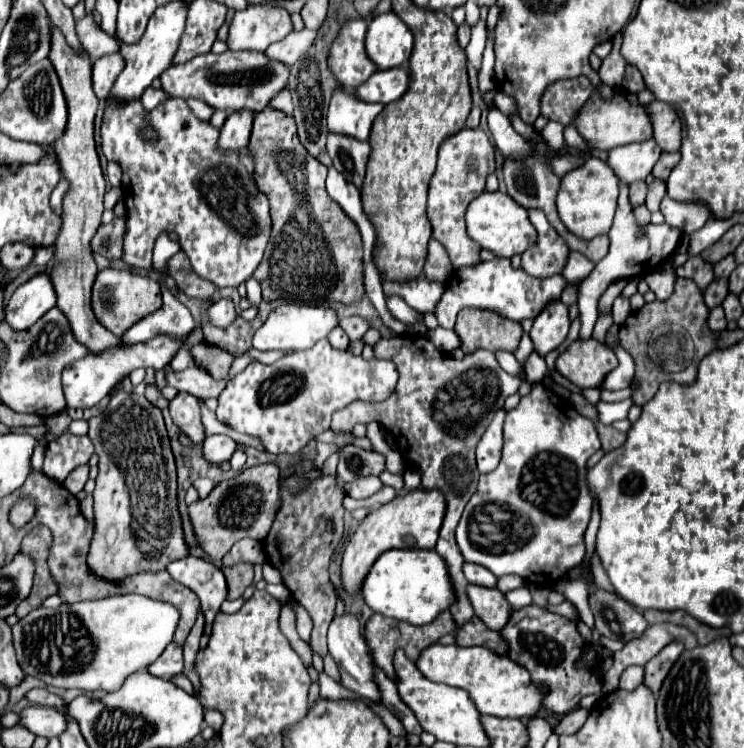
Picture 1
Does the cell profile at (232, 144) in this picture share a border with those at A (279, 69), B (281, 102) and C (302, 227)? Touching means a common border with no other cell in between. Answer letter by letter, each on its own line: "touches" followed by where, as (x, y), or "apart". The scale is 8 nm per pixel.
A: touches (241, 110)
B: apart
C: touches (250, 130)

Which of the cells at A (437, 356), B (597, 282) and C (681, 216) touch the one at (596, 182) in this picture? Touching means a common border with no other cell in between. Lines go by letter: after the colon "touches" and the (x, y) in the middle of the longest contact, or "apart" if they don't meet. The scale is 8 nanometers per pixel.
A: apart
B: touches (615, 208)
C: apart

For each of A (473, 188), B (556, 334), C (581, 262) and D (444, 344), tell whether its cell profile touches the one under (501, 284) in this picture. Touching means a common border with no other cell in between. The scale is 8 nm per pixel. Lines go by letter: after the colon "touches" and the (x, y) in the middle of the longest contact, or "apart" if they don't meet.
A: touches (468, 267)
B: touches (544, 305)
C: touches (564, 278)
D: touches (445, 327)

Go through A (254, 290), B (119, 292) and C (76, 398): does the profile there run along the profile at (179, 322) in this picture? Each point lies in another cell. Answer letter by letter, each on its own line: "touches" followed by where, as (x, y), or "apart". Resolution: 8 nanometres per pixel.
A: apart
B: touches (146, 315)
C: touches (146, 341)

